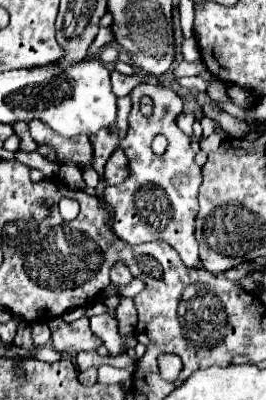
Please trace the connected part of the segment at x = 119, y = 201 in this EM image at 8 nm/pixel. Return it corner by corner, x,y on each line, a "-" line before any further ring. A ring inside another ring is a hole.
137,84
131,90
131,114
129,130
121,142
129,158
129,178
119,186
107,186
103,198
111,208
115,208
113,228
119,238
127,244
163,240
173,246
187,268
199,268
199,252
195,244
195,216
199,214
199,184
203,182
201,166
195,162
195,152
191,150
189,138
177,126
177,118
183,114
183,100
177,92
163,84
-
139,98
153,98
153,114
145,118
139,110
-
155,134
165,134
169,138
169,148
163,154
151,150
151,138

